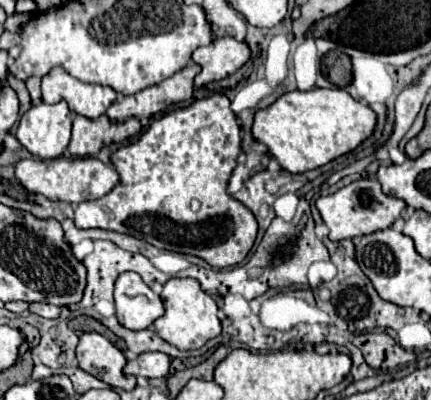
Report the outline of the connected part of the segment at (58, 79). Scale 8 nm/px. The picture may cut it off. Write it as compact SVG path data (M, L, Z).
M56 66L42 78L42 100L46 104L66 100L76 114L98 118L116 100L116 92L110 86L80 82L64 68Z

